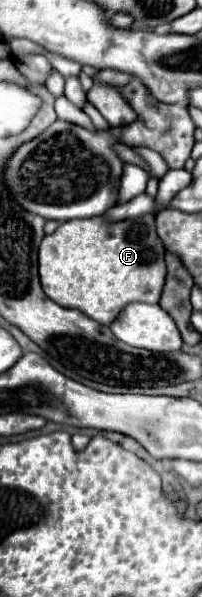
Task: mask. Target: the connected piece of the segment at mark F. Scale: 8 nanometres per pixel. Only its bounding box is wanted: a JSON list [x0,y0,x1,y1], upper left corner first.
[41,214,167,326]

